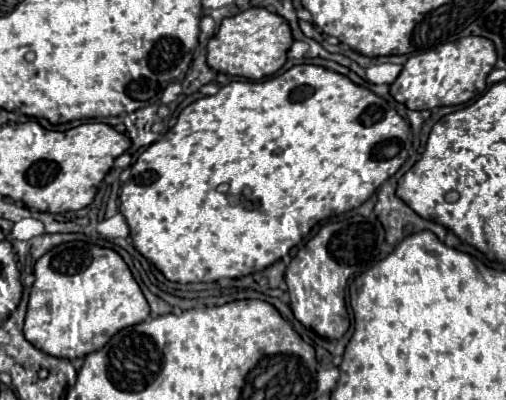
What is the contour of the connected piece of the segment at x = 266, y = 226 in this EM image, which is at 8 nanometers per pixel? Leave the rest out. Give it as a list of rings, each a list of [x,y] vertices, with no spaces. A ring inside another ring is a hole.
[[[295,65],[285,73],[265,79],[265,81],[231,81],[221,87],[211,97],[201,97],[187,105],[175,123],[159,141],[151,143],[131,165],[131,179],[121,187],[121,205],[119,211],[125,215],[127,225],[131,229],[131,239],[137,251],[151,259],[155,267],[169,279],[177,283],[209,283],[219,281],[223,277],[243,277],[257,271],[267,269],[281,257],[285,257],[301,239],[313,229],[315,223],[329,219],[331,215],[345,213],[363,205],[377,187],[387,181],[397,169],[405,163],[407,151],[411,147],[409,141],[409,123],[379,95],[369,91],[367,87],[355,85],[349,77],[329,71],[319,65]],[[219,183],[229,183],[229,193],[217,193]]]

